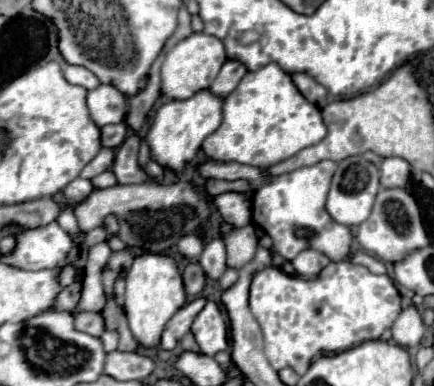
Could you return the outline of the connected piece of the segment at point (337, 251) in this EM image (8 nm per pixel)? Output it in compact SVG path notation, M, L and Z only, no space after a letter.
M322 160L314 166L276 176L274 180L258 188L258 194L252 198L252 226L264 230L274 242L272 248L286 260L292 260L298 252L306 248L314 248L326 254L332 262L348 258L352 242L350 228L334 222L324 208L334 168L336 162Z

